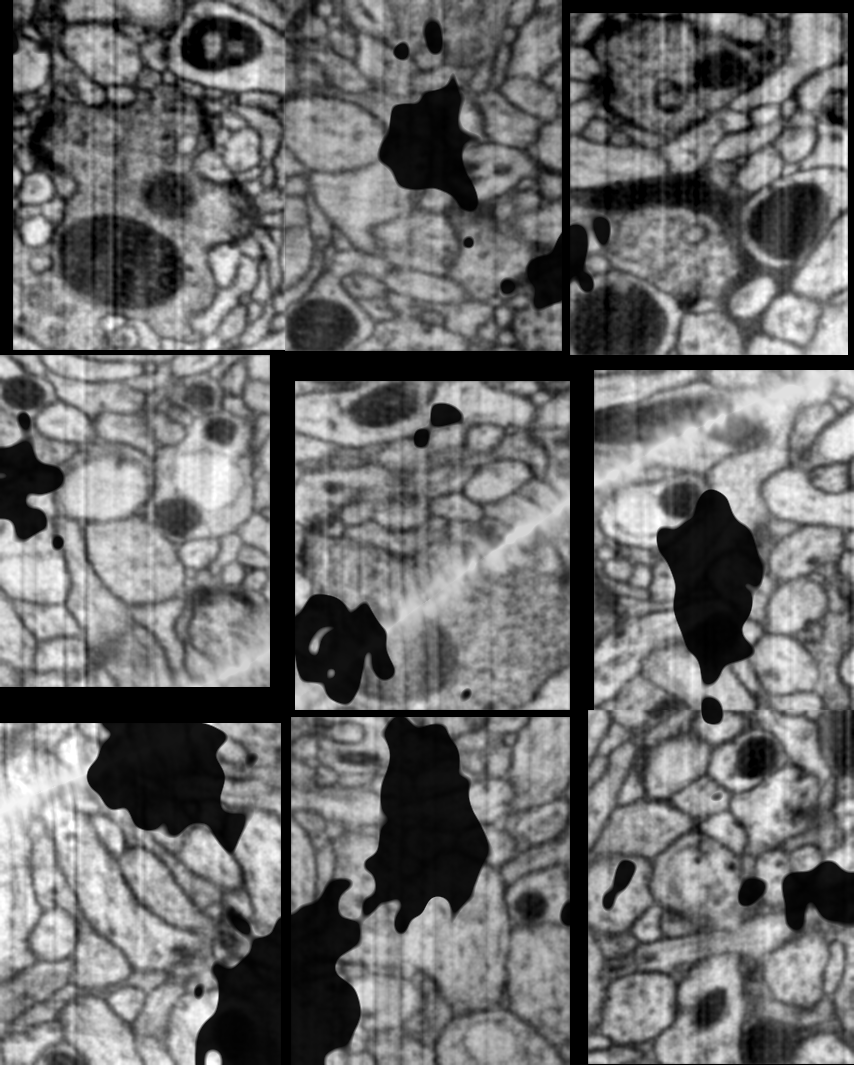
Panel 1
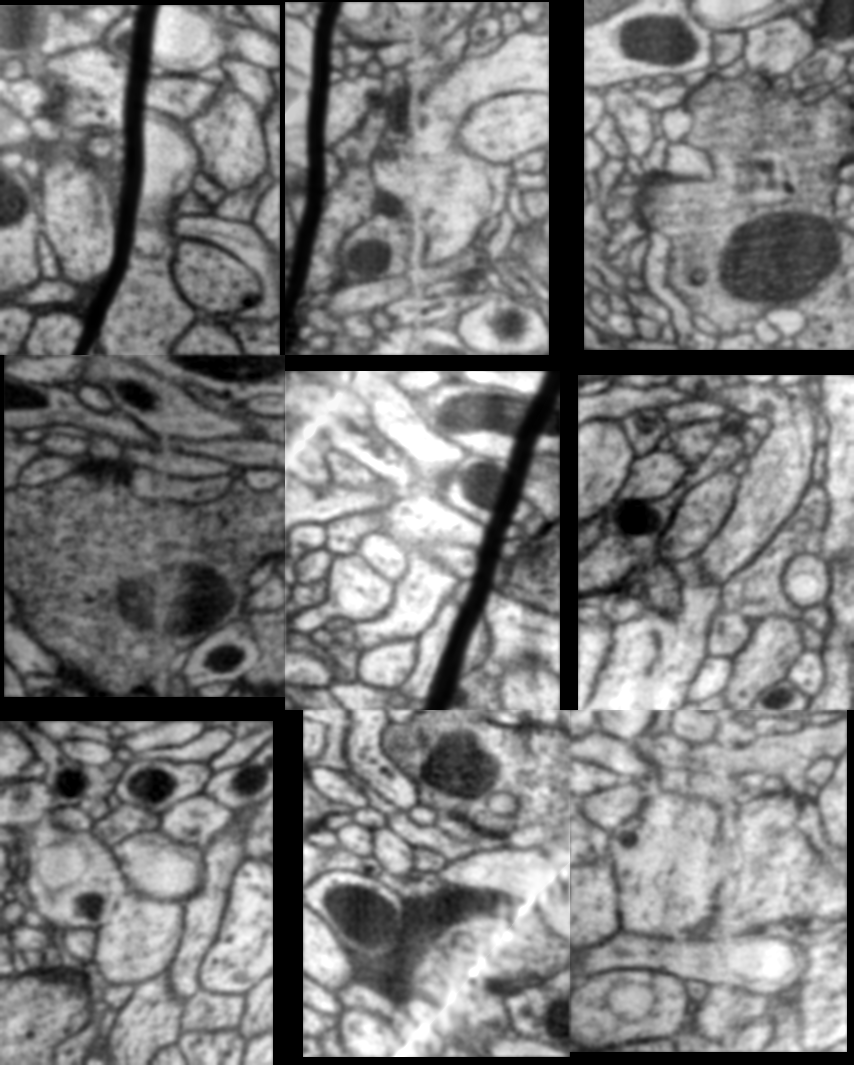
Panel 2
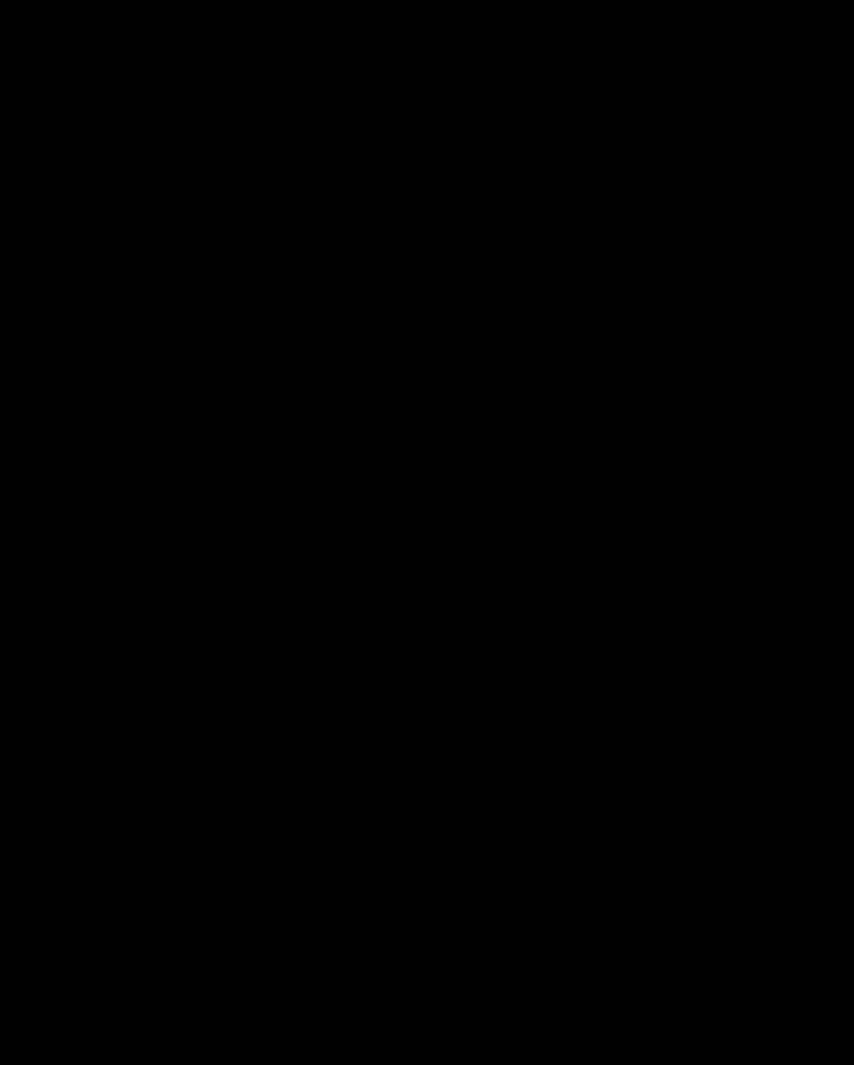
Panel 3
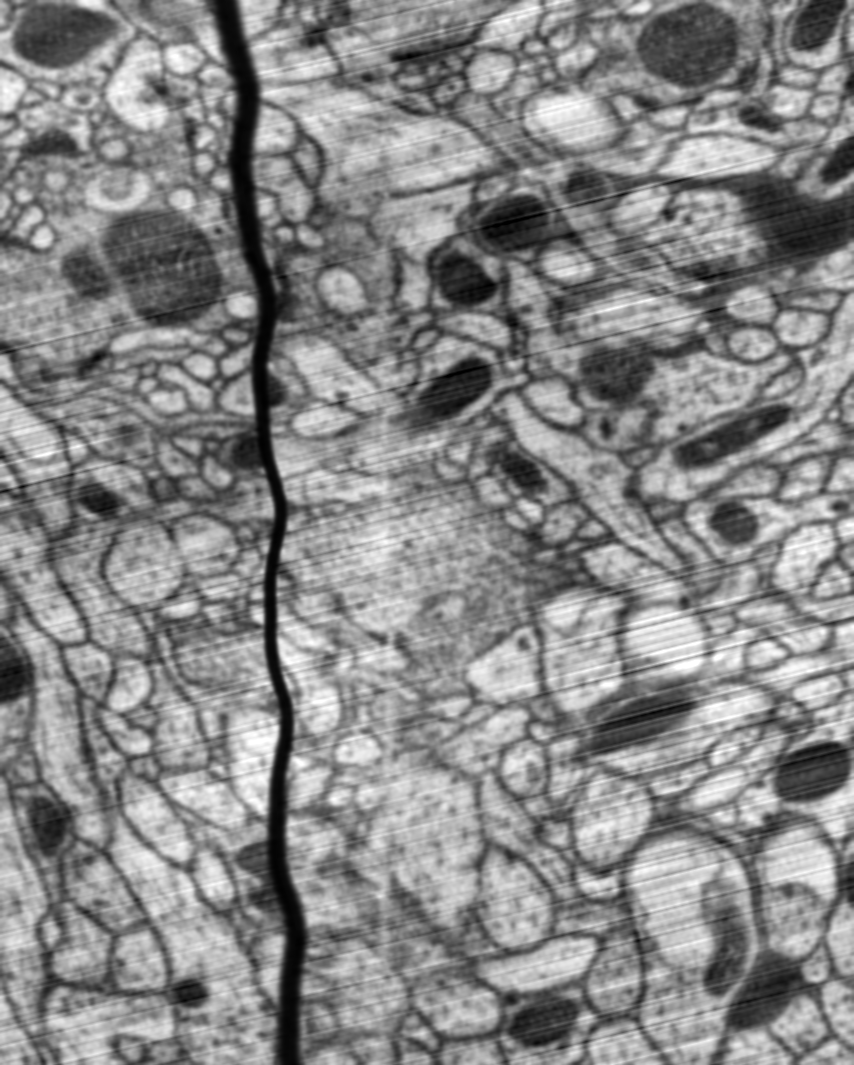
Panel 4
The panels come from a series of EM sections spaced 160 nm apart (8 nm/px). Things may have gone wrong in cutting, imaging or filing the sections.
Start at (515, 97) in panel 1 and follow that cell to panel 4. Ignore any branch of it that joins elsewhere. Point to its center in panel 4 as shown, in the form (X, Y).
(488, 72)

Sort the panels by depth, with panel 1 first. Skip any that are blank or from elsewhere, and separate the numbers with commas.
1, 2, 4

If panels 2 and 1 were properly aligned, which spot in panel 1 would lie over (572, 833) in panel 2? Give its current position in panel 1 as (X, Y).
(542, 873)

